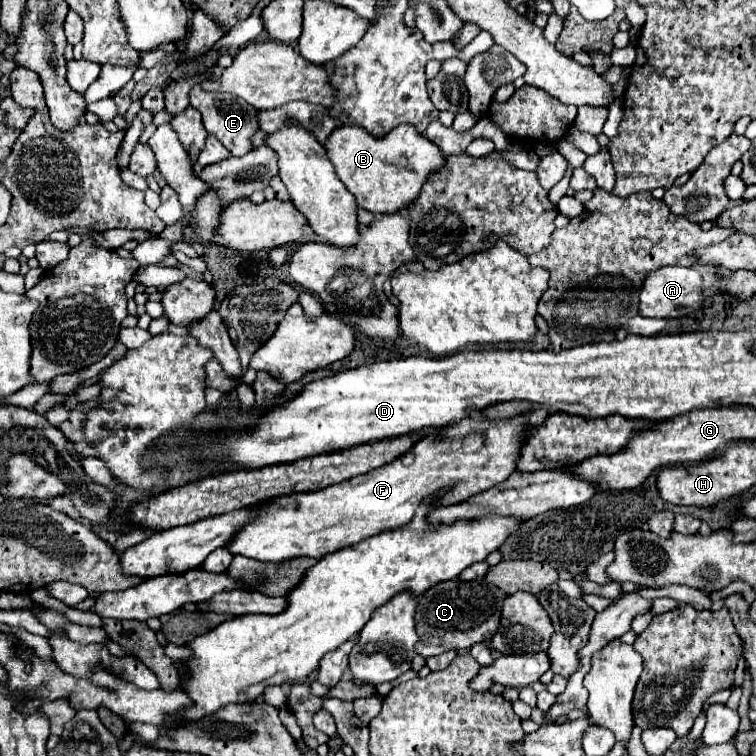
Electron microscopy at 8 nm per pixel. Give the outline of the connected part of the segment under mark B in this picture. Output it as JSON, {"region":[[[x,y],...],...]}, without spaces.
{"region":[[[410,124],[396,126],[384,138],[374,138],[360,126],[338,126],[328,138],[326,150],[338,178],[354,194],[358,206],[372,214],[394,214],[406,208],[418,198],[426,178],[446,166],[442,150]]]}

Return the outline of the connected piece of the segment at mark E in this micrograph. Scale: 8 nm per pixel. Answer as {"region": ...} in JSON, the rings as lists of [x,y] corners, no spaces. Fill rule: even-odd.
{"region":[[[198,84],[190,92],[190,106],[194,106],[202,114],[202,122],[208,134],[216,136],[232,156],[244,156],[252,150],[252,136],[260,130],[258,126],[258,110],[250,106],[248,102],[242,102],[242,98],[232,94],[220,94],[220,92],[206,92]]]}

